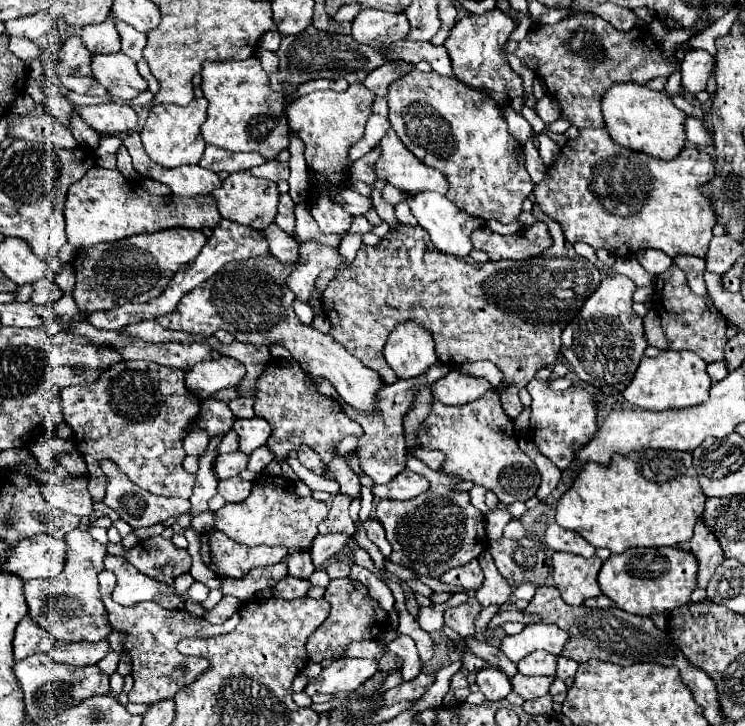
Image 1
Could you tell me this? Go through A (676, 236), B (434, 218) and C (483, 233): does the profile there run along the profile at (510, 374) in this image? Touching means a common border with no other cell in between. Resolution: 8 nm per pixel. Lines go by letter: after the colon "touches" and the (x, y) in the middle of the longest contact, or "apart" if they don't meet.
A: touches (556, 222)
B: touches (436, 247)
C: touches (521, 258)

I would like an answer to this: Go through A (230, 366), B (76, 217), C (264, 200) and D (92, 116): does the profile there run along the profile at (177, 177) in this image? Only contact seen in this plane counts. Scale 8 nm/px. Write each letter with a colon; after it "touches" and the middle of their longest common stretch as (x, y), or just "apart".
A: apart
B: touches (190, 196)
C: touches (217, 186)
D: touches (126, 132)

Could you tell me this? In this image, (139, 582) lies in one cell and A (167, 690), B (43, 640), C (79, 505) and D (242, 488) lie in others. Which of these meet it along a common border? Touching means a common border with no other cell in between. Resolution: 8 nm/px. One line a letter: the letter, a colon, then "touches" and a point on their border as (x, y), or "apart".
A: touches (114, 589)
B: apart
C: apart
D: apart

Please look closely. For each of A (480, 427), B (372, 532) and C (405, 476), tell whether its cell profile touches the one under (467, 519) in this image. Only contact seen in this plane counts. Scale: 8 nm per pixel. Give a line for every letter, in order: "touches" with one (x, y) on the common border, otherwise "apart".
A: touches (449, 475)
B: touches (385, 535)
C: touches (415, 496)

